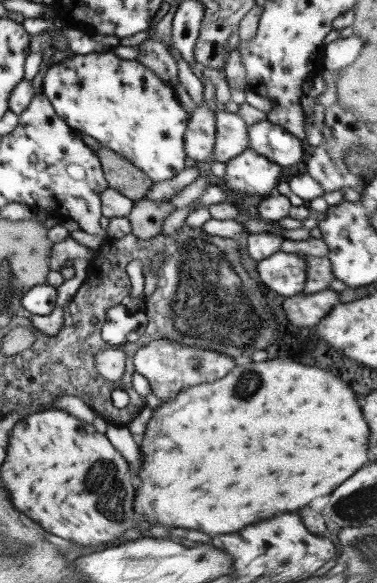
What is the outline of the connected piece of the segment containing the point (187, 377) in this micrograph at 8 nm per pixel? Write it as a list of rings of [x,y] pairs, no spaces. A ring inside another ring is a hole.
[[[161,338],[145,344],[133,354],[134,371],[146,378],[151,393],[162,401],[166,401],[178,390],[188,386],[212,382],[222,378],[234,366],[234,359],[214,350],[199,349],[192,345],[180,345],[178,341]]]

